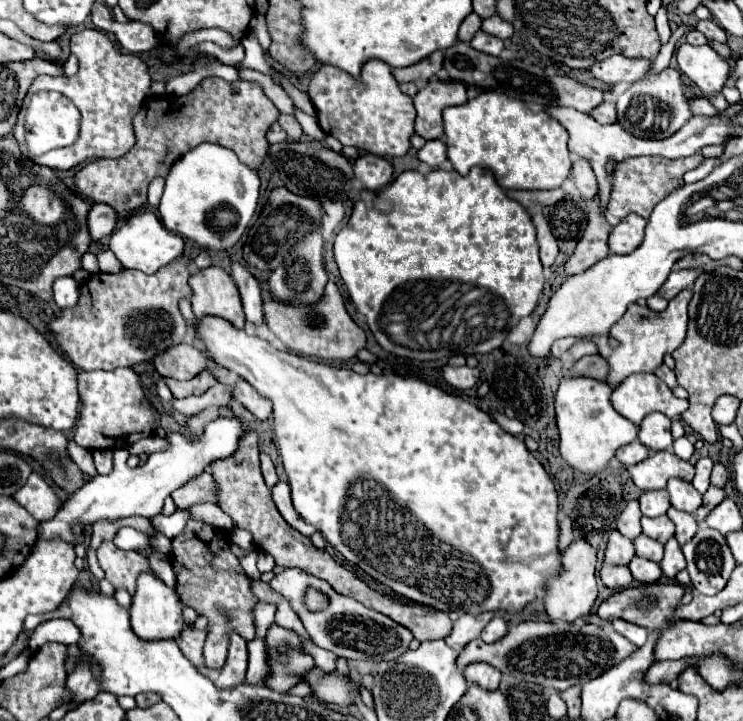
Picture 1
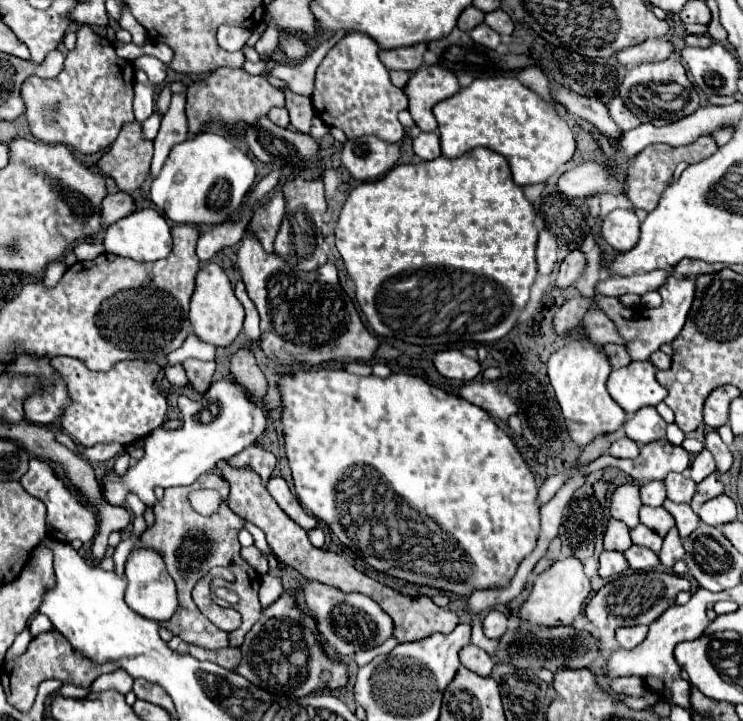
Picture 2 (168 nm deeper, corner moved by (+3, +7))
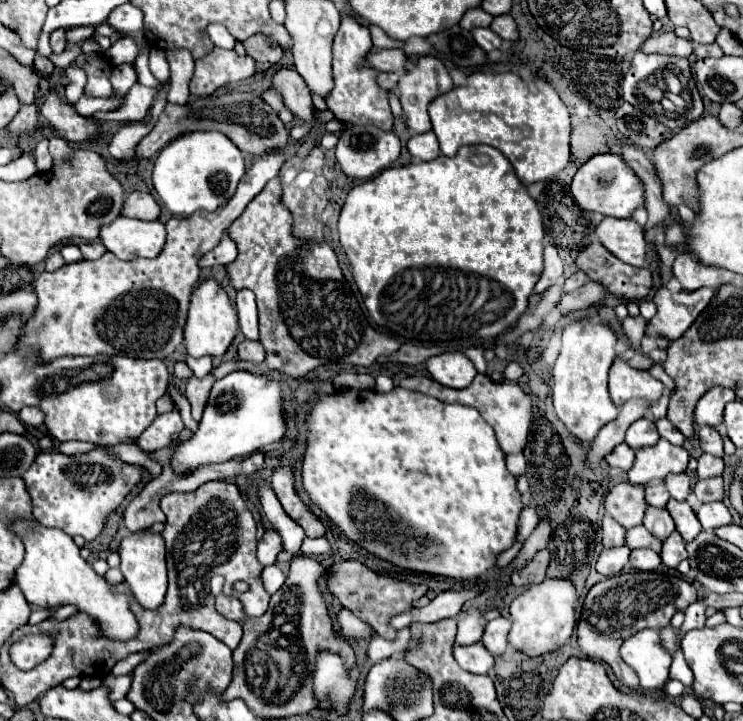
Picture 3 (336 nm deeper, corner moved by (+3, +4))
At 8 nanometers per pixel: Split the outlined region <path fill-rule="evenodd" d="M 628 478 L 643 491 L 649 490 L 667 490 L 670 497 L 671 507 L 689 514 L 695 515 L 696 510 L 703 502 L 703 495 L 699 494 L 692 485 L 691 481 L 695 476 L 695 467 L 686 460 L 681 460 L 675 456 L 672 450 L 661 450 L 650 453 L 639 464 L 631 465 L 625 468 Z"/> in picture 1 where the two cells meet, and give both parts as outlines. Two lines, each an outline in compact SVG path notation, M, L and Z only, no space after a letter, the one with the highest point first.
M672 450L650 453L639 464L625 468L628 478L643 491L666 489L670 478L691 482L695 476L695 467L686 460L675 456Z
M670 478L666 489L671 507L695 515L696 510L703 502L703 495L699 494L691 482L678 478Z

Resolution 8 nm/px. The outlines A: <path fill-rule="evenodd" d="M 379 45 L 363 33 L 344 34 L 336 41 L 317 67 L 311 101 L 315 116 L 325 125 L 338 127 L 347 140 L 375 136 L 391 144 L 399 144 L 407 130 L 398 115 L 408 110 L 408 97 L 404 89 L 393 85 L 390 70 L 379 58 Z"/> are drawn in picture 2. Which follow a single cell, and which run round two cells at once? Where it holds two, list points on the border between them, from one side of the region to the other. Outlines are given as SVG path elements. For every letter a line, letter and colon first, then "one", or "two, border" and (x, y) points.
A: one

